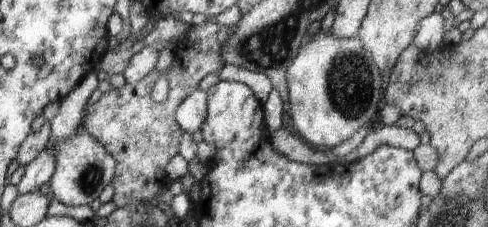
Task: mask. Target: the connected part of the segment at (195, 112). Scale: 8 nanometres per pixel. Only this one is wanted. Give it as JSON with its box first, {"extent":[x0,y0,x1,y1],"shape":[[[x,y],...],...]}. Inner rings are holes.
{"extent":[175,90,207,135],"shape":[[[194,90],[179,106],[175,113],[179,128],[193,135],[201,130],[207,118],[207,92]]]}

